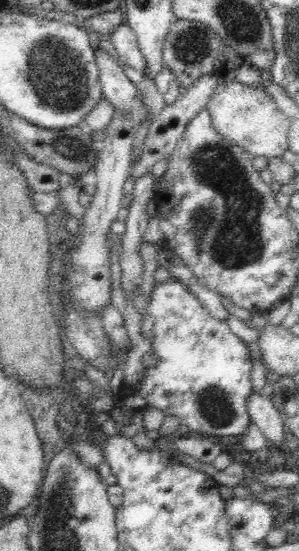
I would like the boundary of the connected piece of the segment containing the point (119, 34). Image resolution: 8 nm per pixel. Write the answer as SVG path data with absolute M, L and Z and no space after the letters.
M127 24L118 25L110 33L110 41L116 54L121 58L121 64L146 72L146 65L137 45L135 34Z

